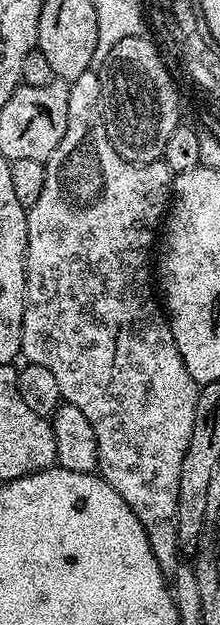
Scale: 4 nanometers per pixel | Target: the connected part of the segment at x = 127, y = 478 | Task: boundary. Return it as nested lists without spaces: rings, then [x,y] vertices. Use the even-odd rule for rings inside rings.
[[[90,69],[79,73],[79,77],[72,79],[68,88],[67,129],[63,133],[63,141],[59,141],[51,157],[44,160],[45,176],[43,189],[39,192],[39,201],[35,201],[35,205],[27,208],[25,304],[23,305],[21,355],[25,363],[43,365],[43,369],[48,369],[55,376],[55,382],[59,384],[59,393],[64,402],[75,405],[75,409],[83,409],[83,417],[87,417],[87,421],[91,421],[95,429],[97,471],[101,478],[109,482],[111,489],[115,489],[115,493],[119,493],[119,497],[127,501],[131,513],[139,517],[139,525],[143,525],[143,533],[147,533],[147,541],[151,541],[151,553],[155,553],[155,561],[159,561],[159,569],[165,576],[171,577],[178,569],[177,555],[179,556],[181,551],[179,529],[175,521],[175,512],[179,506],[179,469],[183,469],[183,453],[187,453],[187,441],[191,441],[191,429],[195,429],[195,401],[199,390],[199,384],[193,380],[191,373],[187,373],[187,365],[183,365],[183,357],[179,357],[179,349],[175,345],[175,337],[169,328],[169,320],[155,298],[155,287],[151,282],[151,252],[155,247],[155,236],[162,226],[171,202],[174,172],[169,170],[164,161],[132,163],[119,157],[115,145],[111,145],[107,137],[105,112],[101,106],[101,81],[96,70]]]

